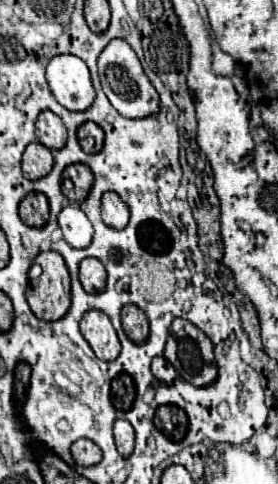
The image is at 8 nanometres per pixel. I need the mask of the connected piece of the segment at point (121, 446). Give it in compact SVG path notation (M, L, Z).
M119 419L113 427L113 433L115 433L115 443L117 443L117 451L123 455L123 457L129 457L133 453L133 447L135 447L135 431L131 427L129 421L123 421Z

